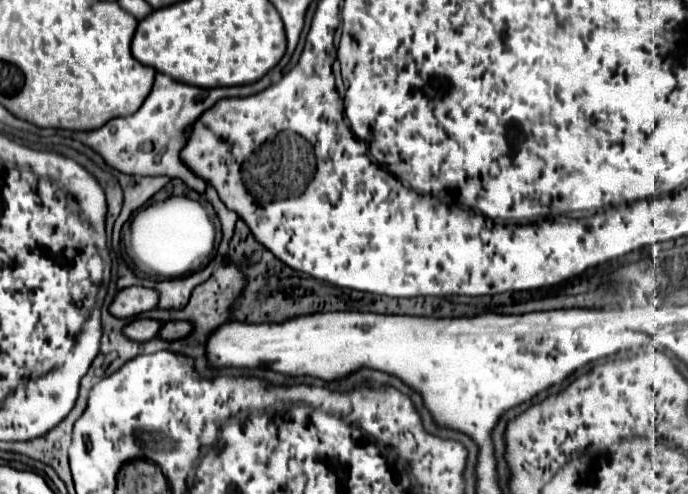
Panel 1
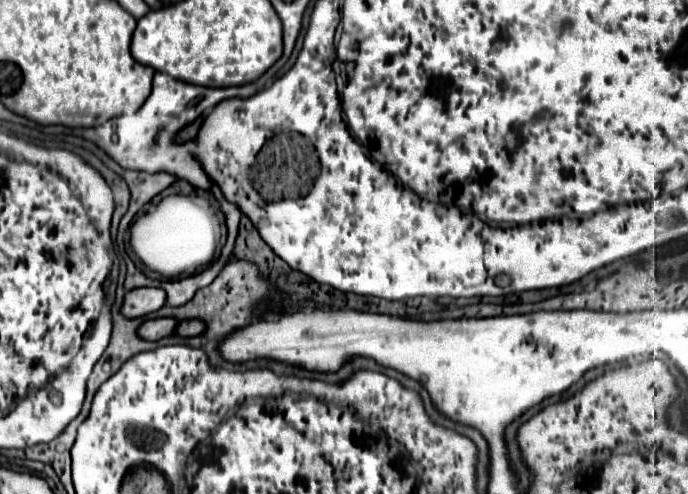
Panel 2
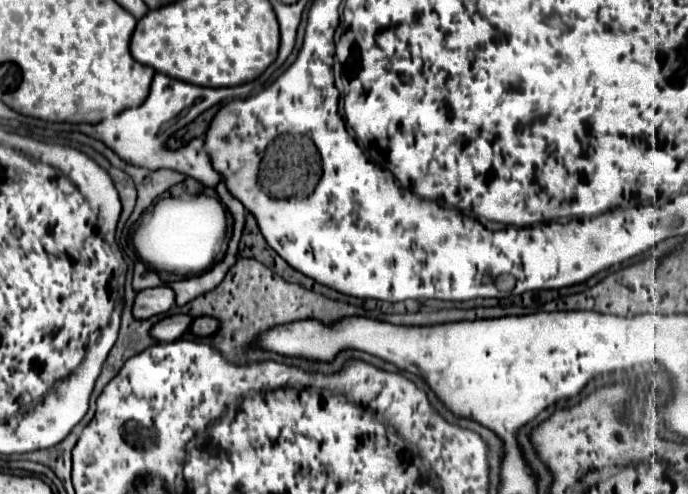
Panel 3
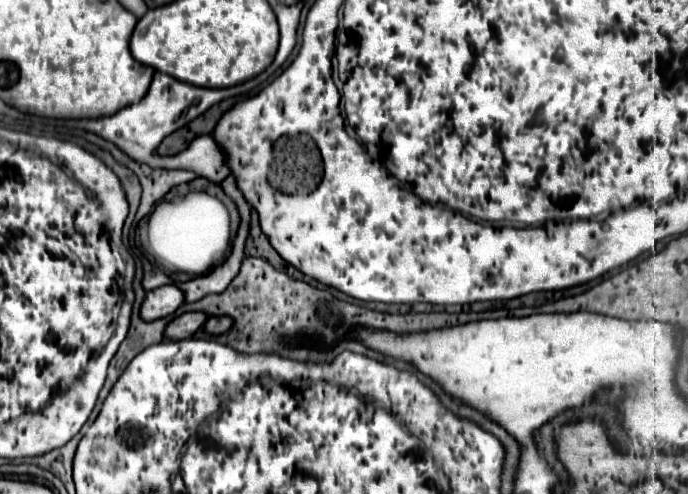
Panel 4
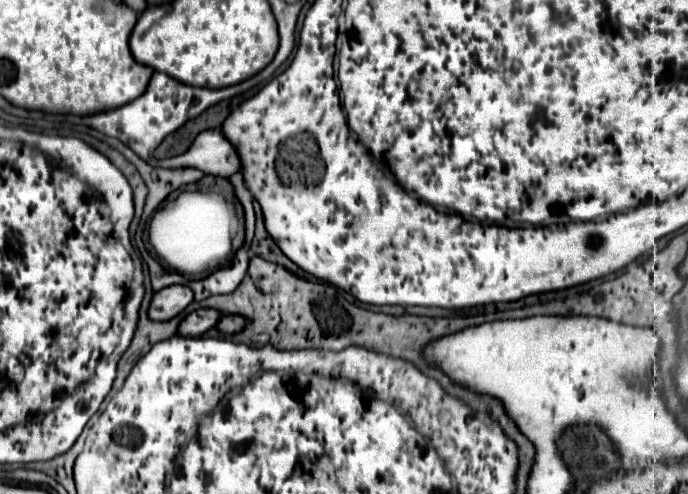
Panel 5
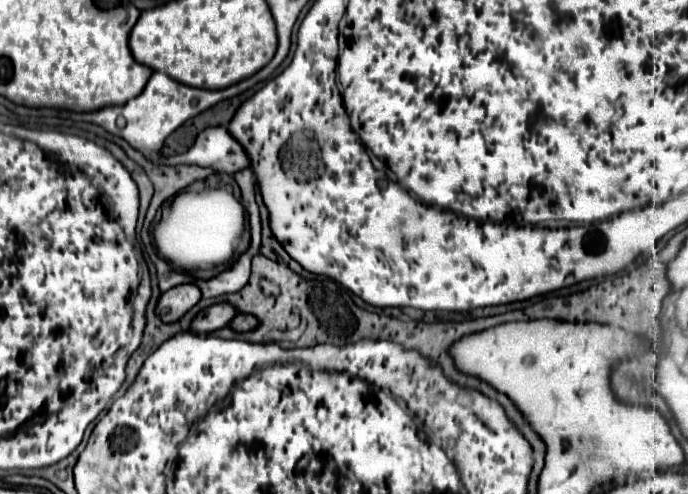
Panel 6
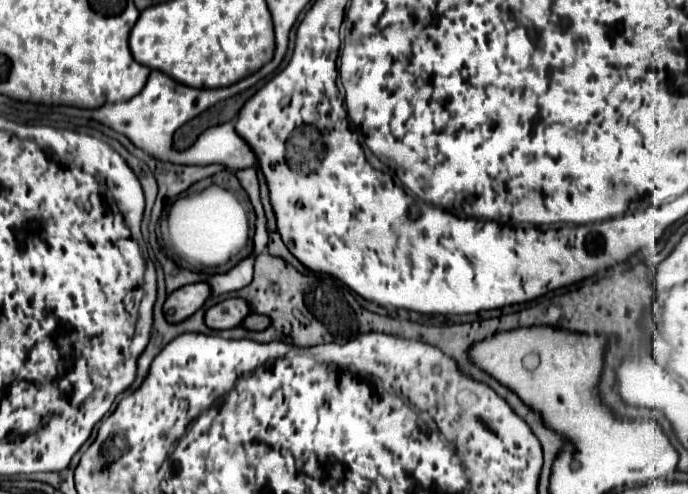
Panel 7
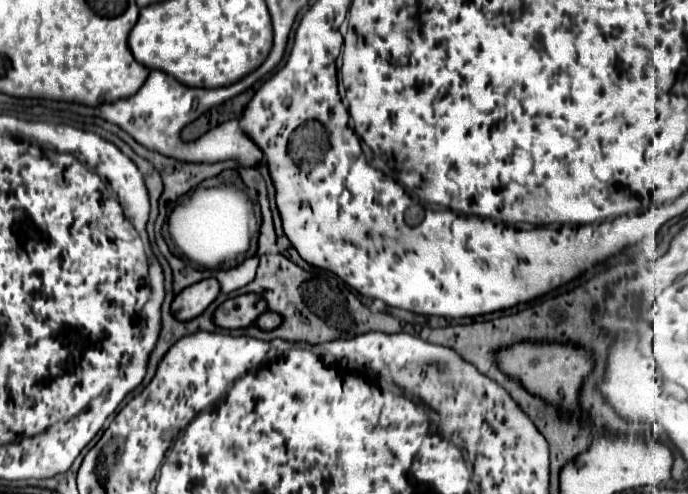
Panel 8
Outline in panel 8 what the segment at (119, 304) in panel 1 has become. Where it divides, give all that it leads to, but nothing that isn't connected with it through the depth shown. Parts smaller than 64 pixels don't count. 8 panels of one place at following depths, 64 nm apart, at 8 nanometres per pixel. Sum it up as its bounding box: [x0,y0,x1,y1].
[170,278,220,322]

